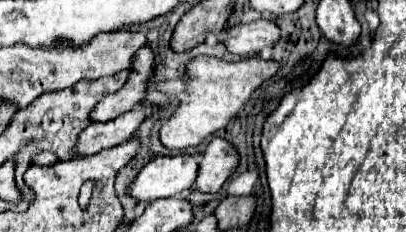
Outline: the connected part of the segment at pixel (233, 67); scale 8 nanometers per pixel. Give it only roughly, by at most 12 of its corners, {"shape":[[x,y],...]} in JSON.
{"shape":[[278,62],[186,64],[188,102],[160,128],[186,150],[224,128]]}

